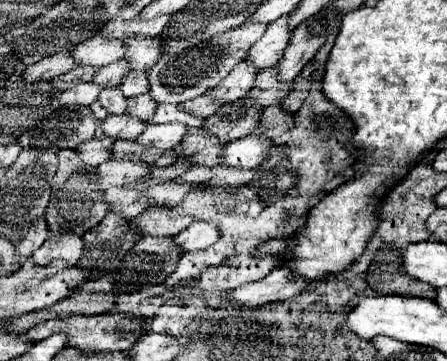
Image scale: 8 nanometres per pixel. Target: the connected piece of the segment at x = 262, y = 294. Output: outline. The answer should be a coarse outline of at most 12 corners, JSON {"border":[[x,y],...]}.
{"border":[[276,267],[262,281],[232,289],[228,299],[242,307],[290,299],[308,289],[292,283],[288,267]]}

